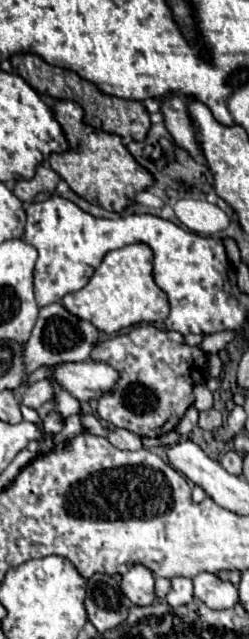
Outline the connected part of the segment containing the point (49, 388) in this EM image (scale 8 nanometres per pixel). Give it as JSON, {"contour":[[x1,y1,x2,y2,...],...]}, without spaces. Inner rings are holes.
{"contour":[[39,380,35,384,31,384,25,392,23,392,23,398,21,402,33,410,37,410,39,406,43,406,47,400,53,398,53,384,51,380]]}

